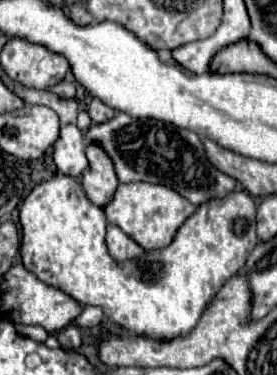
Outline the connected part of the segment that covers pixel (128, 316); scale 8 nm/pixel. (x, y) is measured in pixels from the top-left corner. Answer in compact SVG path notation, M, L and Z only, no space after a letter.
M57 175L57 177L49 179L49 181L43 181L41 185L37 185L37 187L27 195L27 199L23 201L19 213L21 213L21 215L19 215L19 223L21 223L21 229L23 229L21 257L23 257L23 265L25 265L31 273L35 273L43 283L61 289L63 293L67 293L69 297L73 297L73 299L75 299L79 305L83 305L83 307L85 307L85 305L101 307L101 309L103 309L103 315L105 315L107 319L111 319L115 325L119 325L121 329L129 331L131 335L145 335L145 337L149 337L149 339L163 339L163 341L169 341L169 339L175 339L175 337L185 337L185 335L189 335L189 333L193 331L193 327L195 327L197 321L201 319L203 311L205 311L205 309L209 307L209 303L215 299L217 291L219 291L233 275L237 275L237 273L245 267L245 261L247 261L247 257L249 257L249 251L253 251L253 247L259 243L257 233L255 233L255 203L253 203L253 199L249 197L249 193L245 193L245 191L243 191L243 195L241 195L241 191L233 191L233 193L227 195L225 199L213 199L213 201L209 201L209 203L203 203L203 205L179 227L179 231L177 231L177 235L175 235L175 239L173 239L173 243L171 243L169 247L165 247L163 251L161 251L161 249L147 251L141 259L131 259L131 261L125 261L125 263L121 263L121 261L117 261L117 259L113 259L113 257L109 255L109 249L107 249L107 245L105 245L105 223L107 223L107 221L105 221L103 209L97 207L97 205L93 205L93 203L87 199L87 195L83 193L81 185L79 185L75 179L71 179L71 177Z

